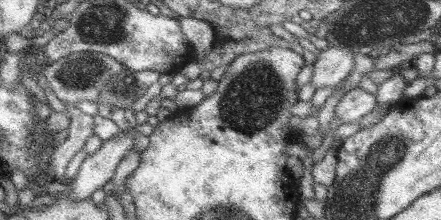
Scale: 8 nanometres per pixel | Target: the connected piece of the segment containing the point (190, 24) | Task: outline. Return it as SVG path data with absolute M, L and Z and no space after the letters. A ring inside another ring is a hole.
M194 18L176 19L180 32L193 49L192 60L197 64L203 61L204 53L212 47L214 41L214 30L206 21L196 20Z

